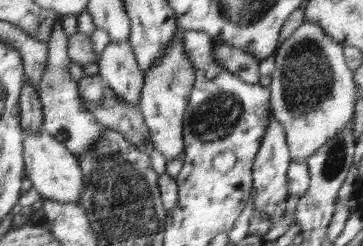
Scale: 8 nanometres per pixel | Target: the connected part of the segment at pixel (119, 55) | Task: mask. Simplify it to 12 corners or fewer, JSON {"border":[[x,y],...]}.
{"border":[[129,41],[110,44],[97,74],[129,105],[138,106],[144,74]]}

